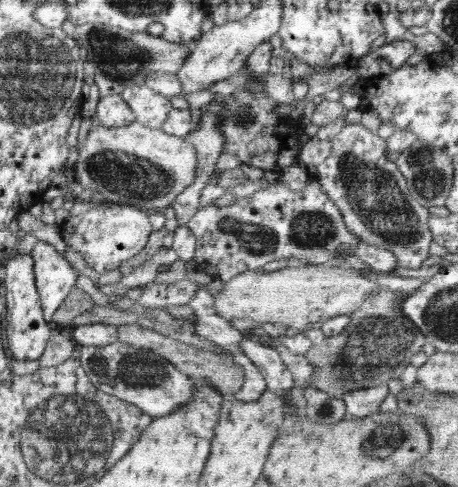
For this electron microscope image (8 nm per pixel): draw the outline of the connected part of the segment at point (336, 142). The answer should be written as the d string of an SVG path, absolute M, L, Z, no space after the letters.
M360 122L345 125L331 140L331 155L320 165L317 165L318 180L328 197L336 203L337 209L343 215L344 223L361 241L382 247L396 255L398 266L404 268L420 268L422 262L429 257L430 242L434 241L428 226L430 206L422 206L410 194L407 180L397 165L389 161L387 144L376 133L369 131Z

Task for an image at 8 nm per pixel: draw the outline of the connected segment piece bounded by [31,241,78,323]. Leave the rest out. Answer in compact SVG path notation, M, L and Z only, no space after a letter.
M38 241L31 251L34 261L35 285L39 292L44 319L51 322L51 316L60 308L68 293L76 286L76 273L66 257L54 246Z

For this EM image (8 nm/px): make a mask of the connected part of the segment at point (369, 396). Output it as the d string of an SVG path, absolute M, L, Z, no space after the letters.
M386 384L352 390L352 392L344 394L343 402L346 404L348 417L364 418L366 415L379 412L379 408L388 394L389 389Z

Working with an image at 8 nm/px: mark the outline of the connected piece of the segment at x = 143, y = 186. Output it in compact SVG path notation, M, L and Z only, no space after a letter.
M134 121L128 126L121 127L105 127L104 125L93 126L87 134L85 143L83 144L83 150L80 152L77 159L77 164L75 166L76 174L78 180L83 188L91 188L100 192L105 198L105 202L118 203L119 205L128 205L135 206L140 210L145 210L149 213L163 211L166 208L170 207L172 202L176 200L176 197L187 187L193 183L193 180L196 176L196 153L194 147L191 143L185 138L180 138L172 134L168 134L162 130L162 128L155 127L152 129L150 125L141 123L139 121Z

